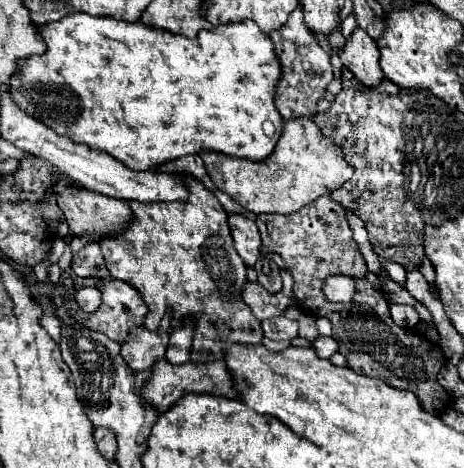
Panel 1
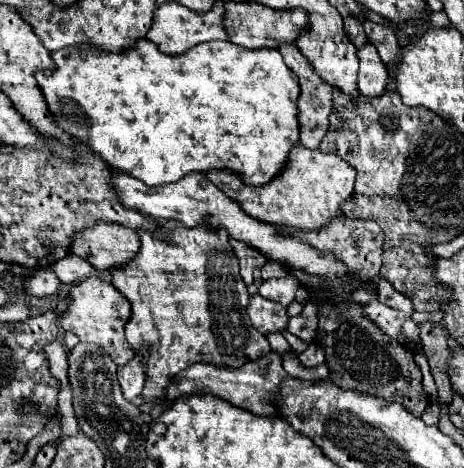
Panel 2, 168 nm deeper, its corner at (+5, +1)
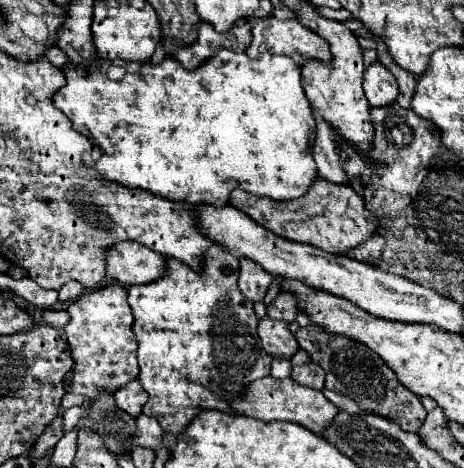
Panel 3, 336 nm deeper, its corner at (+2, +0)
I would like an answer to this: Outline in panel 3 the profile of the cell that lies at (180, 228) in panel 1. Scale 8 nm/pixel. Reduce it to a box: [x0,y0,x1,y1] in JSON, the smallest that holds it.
[129,243,273,433]

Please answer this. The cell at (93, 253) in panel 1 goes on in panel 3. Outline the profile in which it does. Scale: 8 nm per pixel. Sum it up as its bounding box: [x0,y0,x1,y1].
[59,281,83,301]

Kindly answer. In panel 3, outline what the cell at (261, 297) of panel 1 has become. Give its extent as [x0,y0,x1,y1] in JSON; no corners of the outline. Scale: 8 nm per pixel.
[257,315,299,359]

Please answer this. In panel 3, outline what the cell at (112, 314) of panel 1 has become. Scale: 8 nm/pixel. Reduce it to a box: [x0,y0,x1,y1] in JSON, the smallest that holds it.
[63,283,139,399]

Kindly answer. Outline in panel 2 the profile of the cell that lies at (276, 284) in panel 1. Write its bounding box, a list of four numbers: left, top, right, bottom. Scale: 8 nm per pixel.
[258,274,300,306]

